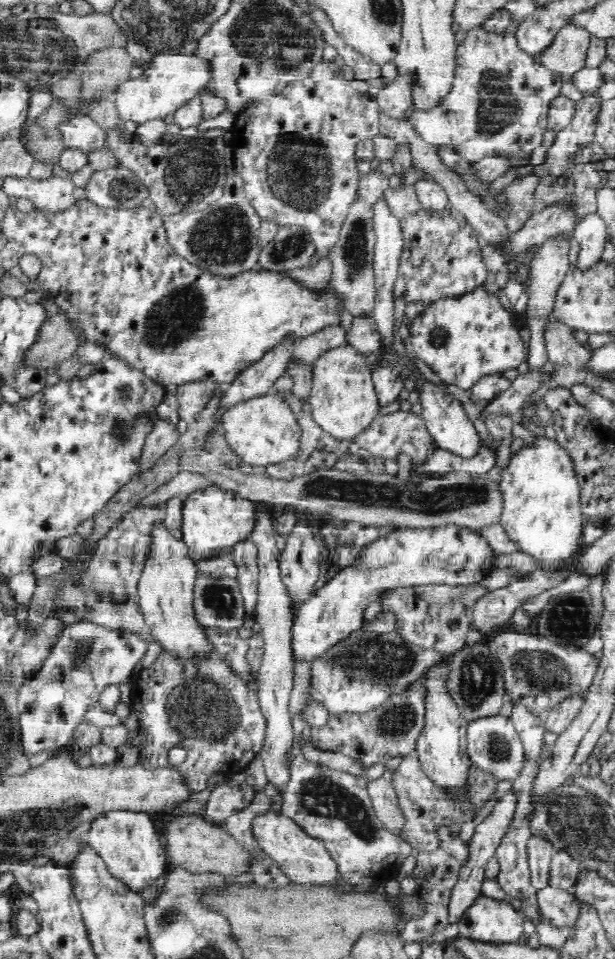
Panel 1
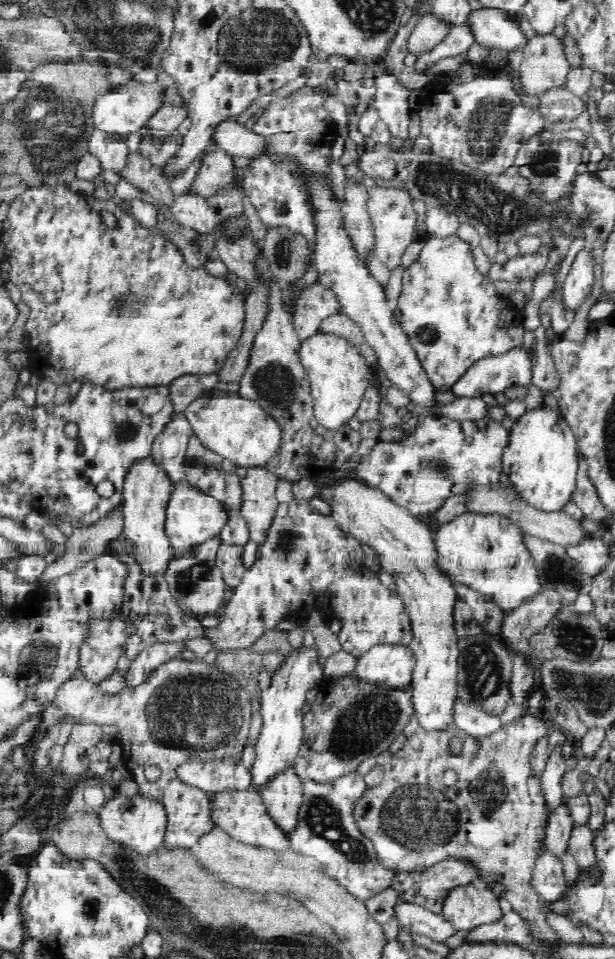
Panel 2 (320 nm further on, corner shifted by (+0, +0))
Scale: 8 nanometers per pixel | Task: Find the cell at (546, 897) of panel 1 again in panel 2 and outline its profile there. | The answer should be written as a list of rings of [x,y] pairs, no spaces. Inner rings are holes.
[[[548,852],[538,857],[529,883],[541,901],[560,902],[567,888],[561,860]]]

